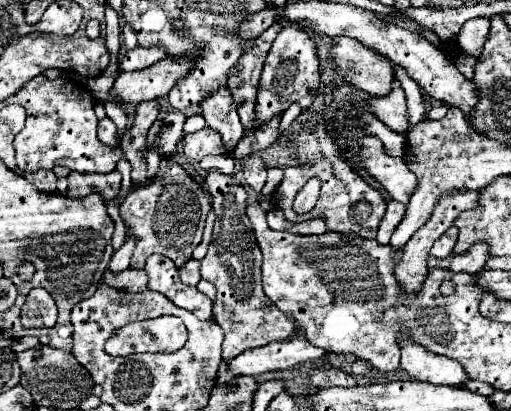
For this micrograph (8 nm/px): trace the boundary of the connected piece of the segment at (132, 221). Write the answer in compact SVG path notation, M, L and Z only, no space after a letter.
M172 111L172 113L164 115L160 131L156 135L156 149L160 153L164 153L158 175L154 179L150 179L144 187L130 191L130 195L124 199L124 203L120 207L120 215L128 223L130 231L136 235L136 249L134 249L134 255L130 261L130 267L134 267L134 269L144 269L146 257L150 257L152 253L162 253L162 255L170 257L172 261L176 261L176 267L180 267L182 263L186 263L192 257L194 247L202 239L204 221L206 221L208 211L212 209L212 195L206 189L202 189L202 185L198 181L194 181L180 163L176 163L172 159L174 151L178 149L178 143L184 135L184 129L182 129L184 121L186 121L186 115L180 111Z

